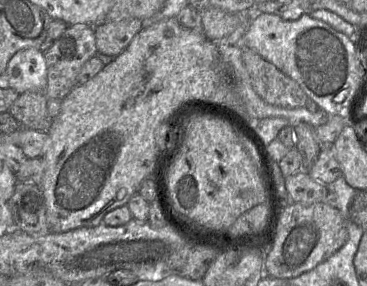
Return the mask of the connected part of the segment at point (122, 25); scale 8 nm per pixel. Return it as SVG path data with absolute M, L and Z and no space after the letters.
M136 18L101 23L94 26L97 52L116 57L130 44L133 37L143 29Z

